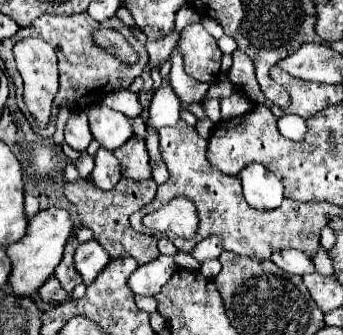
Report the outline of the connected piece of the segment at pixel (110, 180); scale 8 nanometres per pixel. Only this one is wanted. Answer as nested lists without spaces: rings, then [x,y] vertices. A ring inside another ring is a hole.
[[[99,149],[95,153],[95,169],[91,173],[91,181],[103,191],[111,191],[119,179],[121,179],[119,161],[111,151]]]

